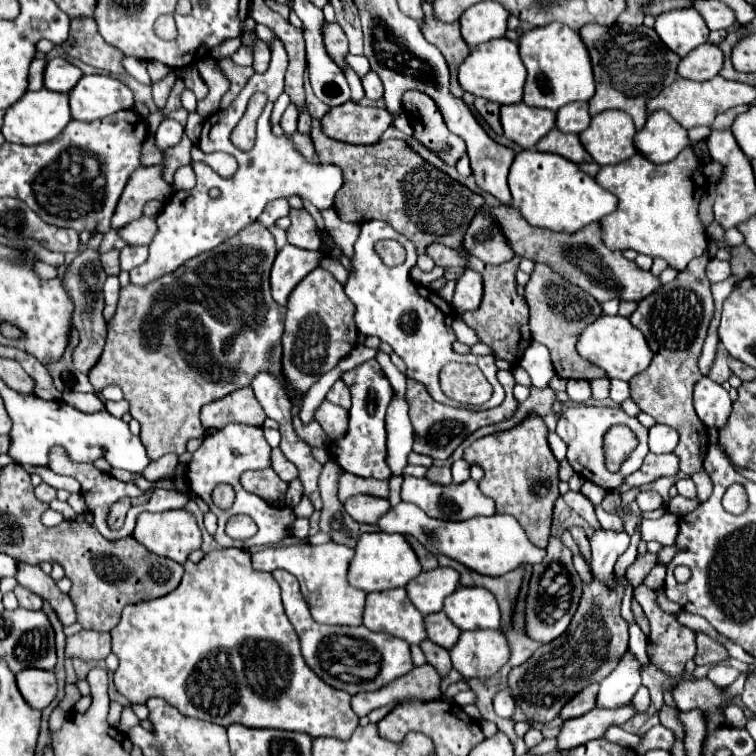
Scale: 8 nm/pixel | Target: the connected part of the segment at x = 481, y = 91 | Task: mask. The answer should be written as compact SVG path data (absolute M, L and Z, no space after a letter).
M500 37L474 47L472 53L466 57L466 61L460 65L458 79L462 89L468 93L474 93L476 97L486 97L488 101L496 101L500 105L520 103L524 95L526 67L518 55L518 43L506 37Z

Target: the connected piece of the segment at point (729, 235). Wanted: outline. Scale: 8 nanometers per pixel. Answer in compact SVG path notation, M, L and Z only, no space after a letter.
M737 228L726 230L723 242L716 241L716 244L719 249L722 249L728 246L735 247L743 243L744 243L744 237L742 233L738 231Z

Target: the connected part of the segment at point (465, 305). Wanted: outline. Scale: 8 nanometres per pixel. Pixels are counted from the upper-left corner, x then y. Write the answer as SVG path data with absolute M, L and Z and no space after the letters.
M466 269L464 275L456 283L456 293L452 307L460 315L464 311L474 311L480 307L482 301L482 277L476 275L476 271Z

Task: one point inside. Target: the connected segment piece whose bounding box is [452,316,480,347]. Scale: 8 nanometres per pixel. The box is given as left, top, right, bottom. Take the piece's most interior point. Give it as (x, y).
(464, 334)

